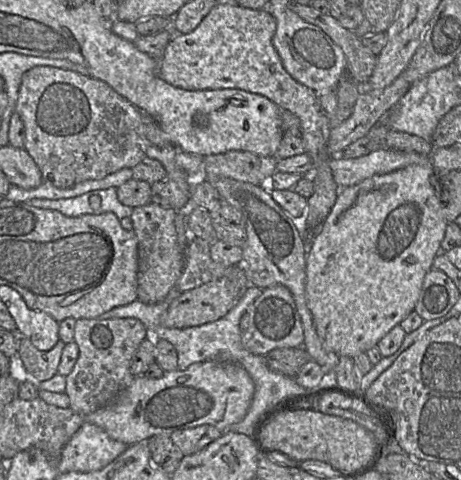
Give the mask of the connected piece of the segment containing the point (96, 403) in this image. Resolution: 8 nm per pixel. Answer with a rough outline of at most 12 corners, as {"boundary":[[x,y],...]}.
{"boundary":[[135,318],[76,320],[70,408],[87,417],[135,379],[147,327]]}

